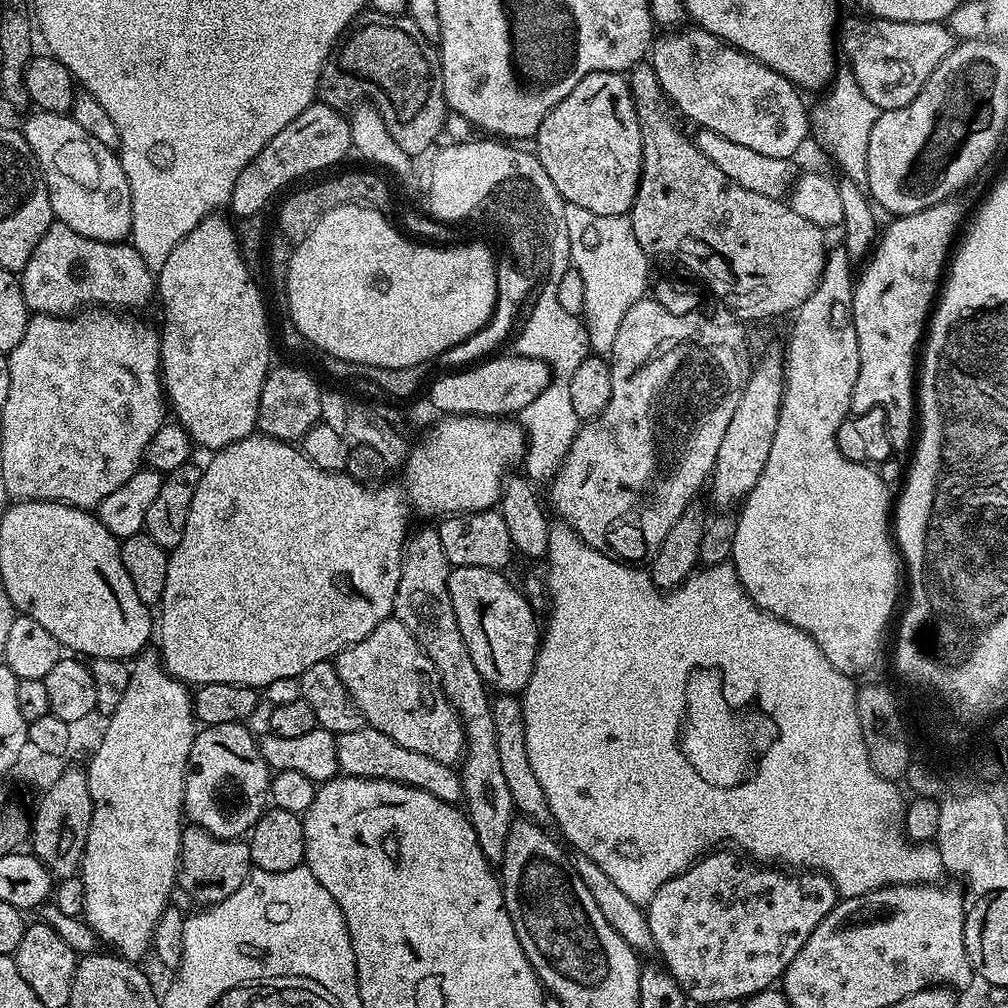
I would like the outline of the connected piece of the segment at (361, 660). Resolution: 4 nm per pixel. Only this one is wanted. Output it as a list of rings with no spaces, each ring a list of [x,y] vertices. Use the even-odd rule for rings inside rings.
[[[394,618],[383,620],[369,636],[362,638],[362,642],[341,650],[335,656],[334,663],[338,678],[342,678],[342,686],[346,686],[350,698],[371,727],[382,730],[382,734],[394,738],[398,746],[406,746],[406,750],[418,750],[418,754],[434,758],[434,762],[455,765],[463,757],[464,724],[442,690],[434,662],[430,662],[428,655],[420,649],[402,622]]]

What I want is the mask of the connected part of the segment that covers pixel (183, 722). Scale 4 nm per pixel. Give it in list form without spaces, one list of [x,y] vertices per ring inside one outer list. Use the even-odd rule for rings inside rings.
[[[145,650],[135,657],[131,665],[130,683],[126,685],[126,694],[122,694],[122,702],[118,702],[118,710],[114,710],[112,716],[107,717],[104,728],[104,737],[92,756],[92,761],[86,764],[88,773],[88,785],[90,786],[90,798],[92,799],[92,821],[84,847],[84,857],[80,860],[79,878],[84,887],[84,911],[82,919],[96,931],[97,941],[101,945],[109,944],[113,953],[119,954],[126,960],[139,961],[139,956],[149,955],[152,946],[152,931],[164,911],[170,906],[168,900],[178,888],[180,875],[180,843],[182,842],[182,823],[186,813],[184,811],[184,791],[186,790],[186,778],[188,777],[188,759],[190,750],[196,741],[198,721],[195,712],[192,711],[193,693],[189,685],[182,680],[176,680],[164,669],[164,661],[161,660],[159,651]]]

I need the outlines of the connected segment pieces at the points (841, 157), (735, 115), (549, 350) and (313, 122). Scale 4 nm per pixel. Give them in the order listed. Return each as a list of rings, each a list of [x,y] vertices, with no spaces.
[[[850,70],[844,72],[844,80],[839,80],[827,89],[828,98],[818,112],[814,136],[816,134],[824,143],[824,148],[832,155],[833,162],[844,171],[843,177],[864,186],[868,183],[866,150],[870,150],[870,130],[874,130],[874,122],[878,122],[882,109],[874,106],[874,102],[870,102],[870,98],[862,94],[862,86],[858,86]]]
[[[699,26],[676,30],[664,37],[657,37],[650,50],[650,63],[654,66],[665,97],[701,129],[751,148],[755,152],[784,159],[791,159],[810,134],[810,120],[801,98],[803,96],[784,75],[770,70],[745,52],[718,39]]]
[[[558,288],[539,289],[538,295],[540,297],[537,298],[528,321],[519,325],[514,352],[518,356],[538,358],[552,369],[552,381],[546,386],[546,390],[542,390],[542,394],[538,394],[538,398],[534,398],[530,406],[518,413],[519,423],[526,433],[523,471],[533,481],[548,482],[563,466],[566,454],[582,427],[582,421],[578,414],[574,414],[574,405],[570,403],[570,380],[574,378],[574,370],[578,370],[578,366],[590,355],[590,349],[583,319],[569,314],[560,305]]]
[[[313,102],[306,110],[298,114],[290,122],[290,126],[283,128],[279,134],[274,134],[266,146],[238,174],[238,182],[234,182],[232,199],[230,201],[231,215],[236,218],[245,216],[259,216],[264,207],[283,190],[287,184],[308,176],[311,172],[320,172],[323,168],[332,168],[344,155],[352,152],[352,139],[350,138],[349,117],[344,116],[336,108],[328,104]]]

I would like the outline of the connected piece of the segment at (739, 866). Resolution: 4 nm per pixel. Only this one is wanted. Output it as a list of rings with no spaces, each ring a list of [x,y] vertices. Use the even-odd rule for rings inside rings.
[[[713,850],[701,855],[700,859],[695,864],[691,864],[685,872],[679,872],[677,876],[667,880],[658,890],[658,894],[654,894],[654,898],[646,905],[646,911],[650,922],[650,934],[654,934],[656,952],[664,959],[661,960],[663,967],[667,968],[668,973],[676,979],[678,986],[693,1005],[708,1004],[708,1006],[714,1006],[718,1002],[726,1002],[727,1000],[739,1002],[745,996],[754,994],[758,990],[773,987],[783,977],[790,962],[794,962],[798,950],[802,950],[802,946],[806,946],[806,940],[810,938],[810,934],[814,934],[814,930],[822,922],[822,918],[826,918],[826,914],[830,914],[830,910],[837,902],[836,887],[832,884],[829,876],[825,876],[822,872],[785,870],[780,866],[765,866],[736,850]]]

